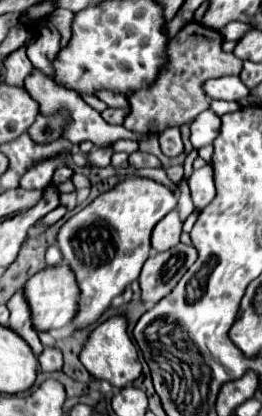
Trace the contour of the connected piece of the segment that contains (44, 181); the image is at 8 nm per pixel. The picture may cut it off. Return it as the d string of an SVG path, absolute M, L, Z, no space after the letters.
M56 156L52 160L46 160L34 168L30 168L22 178L20 178L20 186L28 188L28 190L44 190L54 174L56 164L64 164L68 156Z

